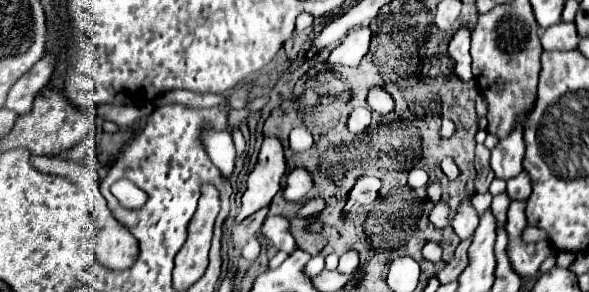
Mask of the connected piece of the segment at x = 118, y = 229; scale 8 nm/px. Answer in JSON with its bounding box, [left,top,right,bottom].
[95,213,138,269]

